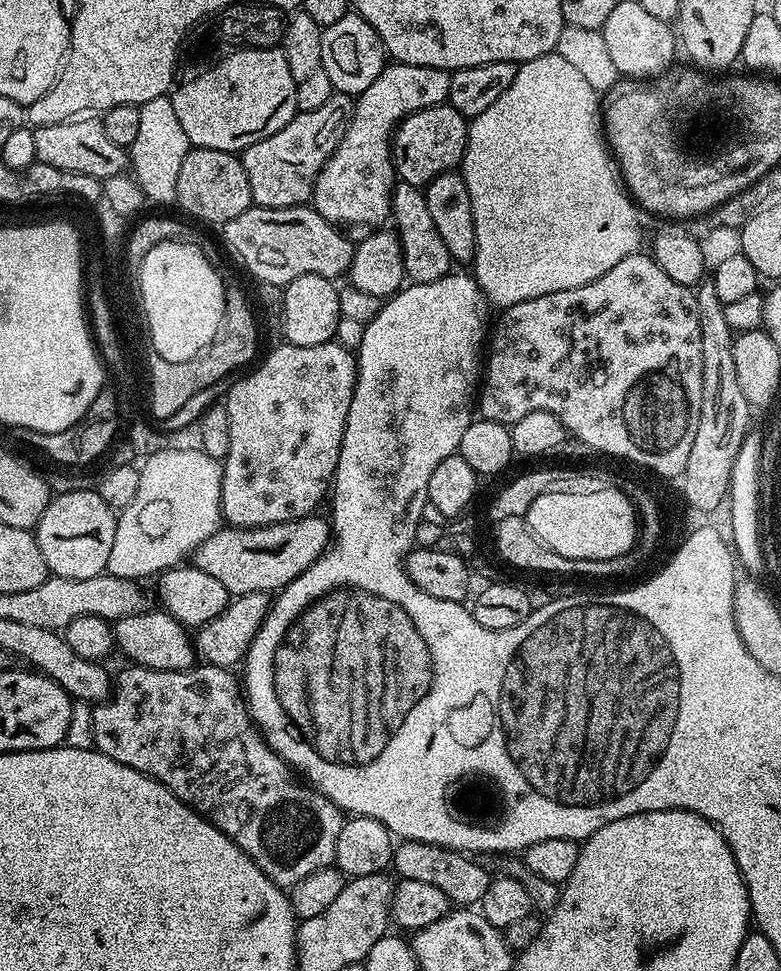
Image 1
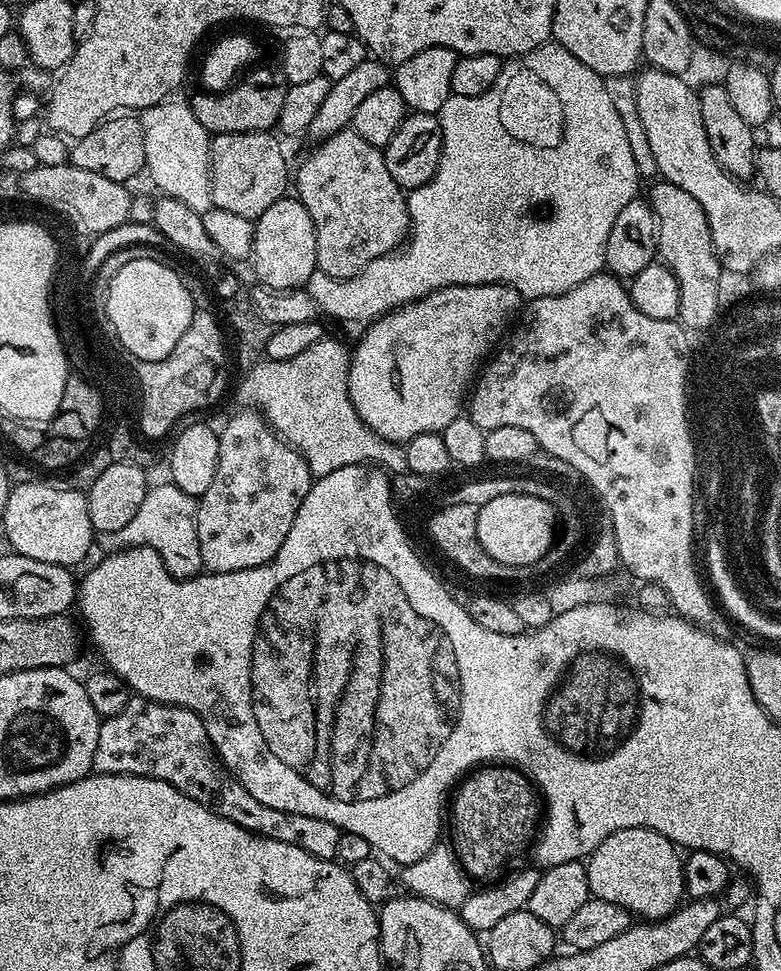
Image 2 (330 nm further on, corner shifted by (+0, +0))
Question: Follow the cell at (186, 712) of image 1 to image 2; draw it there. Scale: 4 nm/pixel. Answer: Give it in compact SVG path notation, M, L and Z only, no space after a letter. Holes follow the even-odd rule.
M129 698L126 706L118 714L101 719L98 730L98 746L94 750L92 772L96 774L130 774L145 776L166 782L174 786L186 798L194 798L202 806L206 806L214 814L234 822L253 832L255 836L265 836L274 842L290 842L290 846L298 846L298 850L306 850L306 854L314 854L314 858L336 860L338 857L338 838L341 829L334 827L322 818L310 818L306 814L294 814L286 810L274 810L274 806L266 806L266 802L258 802L250 790L241 786L239 780L228 771L220 761L216 748L206 734L206 726L198 714L178 704L163 704L143 698Z

